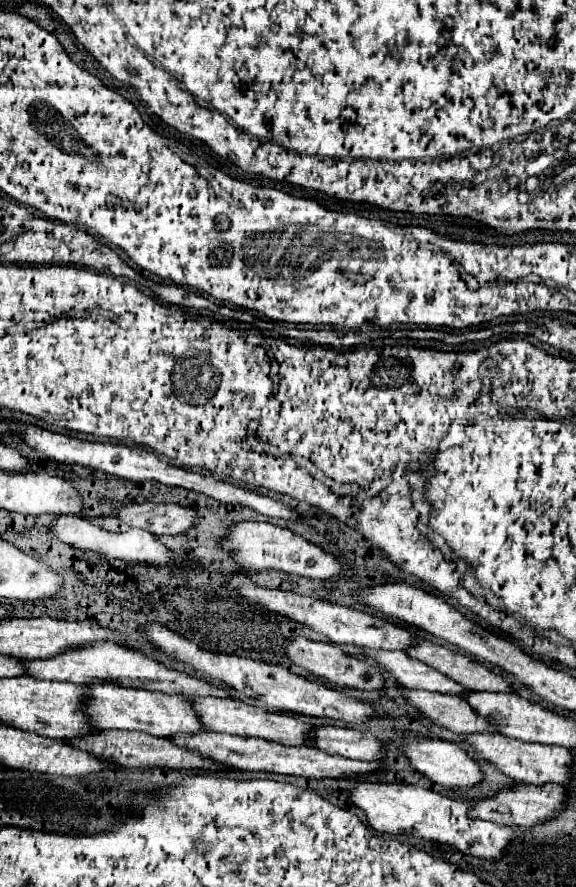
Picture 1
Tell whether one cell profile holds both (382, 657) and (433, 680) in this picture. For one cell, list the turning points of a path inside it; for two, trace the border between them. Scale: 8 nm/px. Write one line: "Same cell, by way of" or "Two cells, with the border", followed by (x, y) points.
Same cell, by way of (405, 676)

